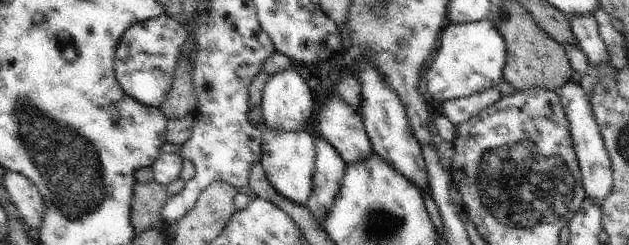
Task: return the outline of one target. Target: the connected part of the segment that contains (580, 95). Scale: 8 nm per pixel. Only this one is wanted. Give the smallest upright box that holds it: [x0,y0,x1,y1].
[558,80,613,206]

